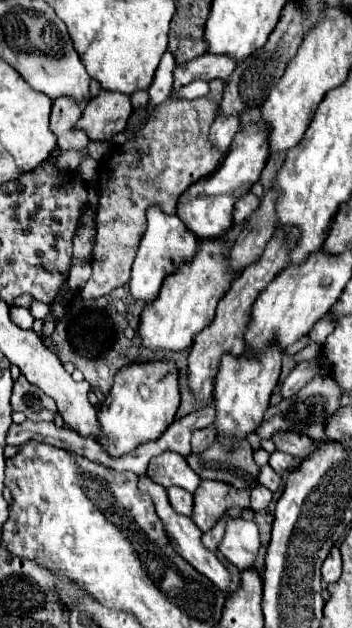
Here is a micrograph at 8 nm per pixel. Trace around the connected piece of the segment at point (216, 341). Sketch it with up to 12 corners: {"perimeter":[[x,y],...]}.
{"perimeter":[[280,230],[194,336],[188,388],[212,398],[224,354],[242,356],[256,296],[288,266]]}

